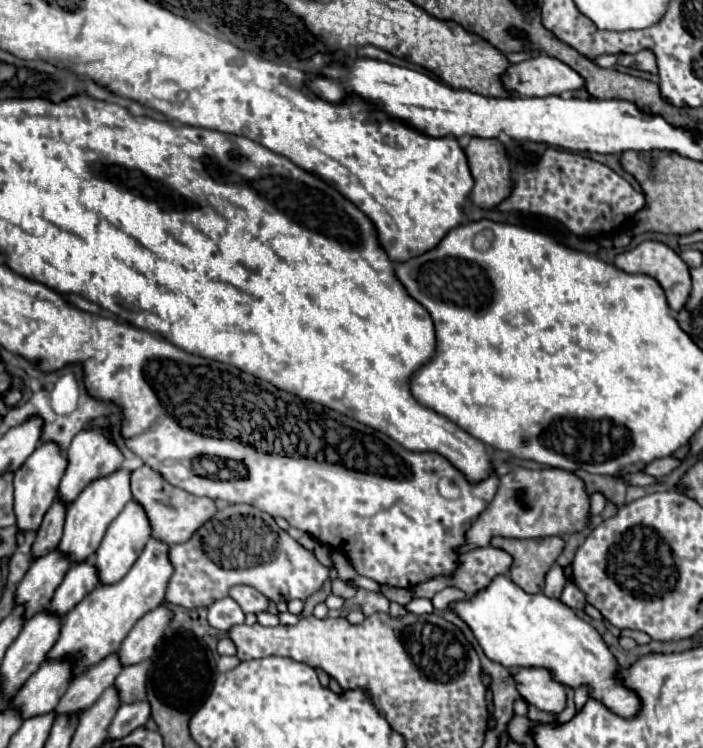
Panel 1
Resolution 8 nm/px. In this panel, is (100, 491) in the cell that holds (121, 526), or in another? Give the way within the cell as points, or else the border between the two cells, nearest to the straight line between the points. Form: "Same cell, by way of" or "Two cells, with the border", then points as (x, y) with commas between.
Two cells, with the border (93, 560), (109, 524), (123, 511), (123, 508), (132, 499)

